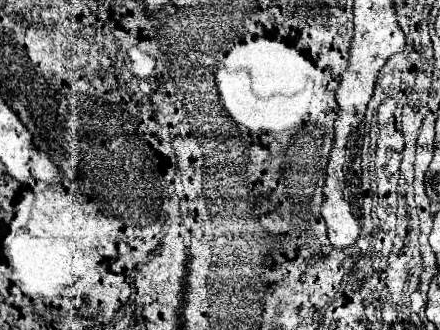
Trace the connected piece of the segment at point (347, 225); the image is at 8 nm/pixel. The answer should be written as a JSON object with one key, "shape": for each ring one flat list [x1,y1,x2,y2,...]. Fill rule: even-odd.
{"shape":[[338,193,338,207,326,207,326,203,324,203,320,213,326,221,326,227,334,227,334,231,338,231,338,237,330,239,330,243,336,249,346,249,358,241,362,225,360,225,360,219,352,213,350,201,340,201,340,199,342,197]]}

